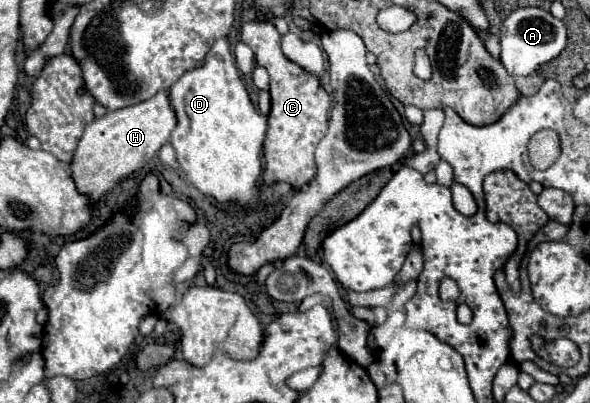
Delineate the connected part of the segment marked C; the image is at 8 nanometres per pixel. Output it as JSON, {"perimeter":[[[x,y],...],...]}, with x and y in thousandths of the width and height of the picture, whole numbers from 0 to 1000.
{"perimeter":[[[432,62],[415,82],[412,97],[432,127],[436,161],[449,166],[459,186],[459,221],[456,221],[459,226],[459,280],[456,280],[456,340],[453,340],[453,360],[449,360],[449,429],[446,429],[446,444],[449,444],[449,454],[486,449],[497,464],[510,464],[510,459],[524,454],[534,439],[531,380],[534,380],[537,355],[547,345],[547,335],[554,325],[558,275],[561,275],[561,241],[544,216],[544,206],[534,186],[517,181],[510,166],[503,166],[503,156],[490,151],[480,136],[473,97],[469,92],[463,97],[463,67],[459,62]]]}

